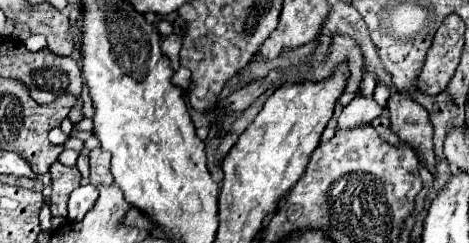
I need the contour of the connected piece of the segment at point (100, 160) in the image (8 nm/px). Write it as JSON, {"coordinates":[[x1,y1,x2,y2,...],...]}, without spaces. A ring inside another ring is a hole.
{"coordinates":[[95,148,95,150,91,150,89,158,91,158,91,176,89,176,91,184,93,184,93,186,113,184,113,174,109,172,111,154,103,152,101,148]]}

